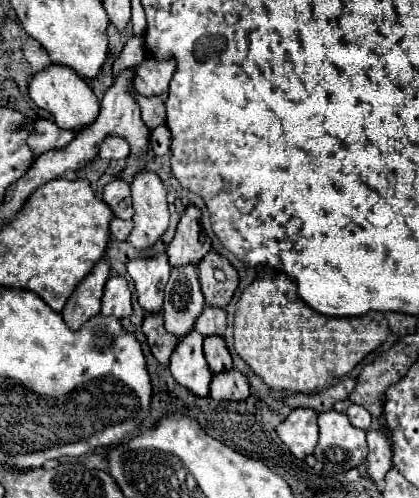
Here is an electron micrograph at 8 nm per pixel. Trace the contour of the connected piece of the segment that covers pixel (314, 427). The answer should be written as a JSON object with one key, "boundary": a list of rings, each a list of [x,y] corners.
{"boundary":[[[295,408],[289,418],[277,428],[281,440],[297,458],[305,458],[315,452],[315,446],[319,442],[317,416],[319,414],[313,408]]]}

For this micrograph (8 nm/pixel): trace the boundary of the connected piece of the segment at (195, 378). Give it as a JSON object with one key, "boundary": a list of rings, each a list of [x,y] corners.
{"boundary":[[[191,332],[187,340],[179,342],[169,366],[173,378],[191,390],[195,396],[209,396],[209,382],[211,382],[211,370],[203,356],[203,338],[199,332]]]}

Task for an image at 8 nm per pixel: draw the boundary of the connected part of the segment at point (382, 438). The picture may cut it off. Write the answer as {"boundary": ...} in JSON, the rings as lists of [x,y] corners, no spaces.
{"boundary":[[[385,428],[369,430],[367,432],[367,444],[369,444],[369,476],[373,482],[381,482],[385,474],[391,470],[391,456],[393,456],[393,432]]]}

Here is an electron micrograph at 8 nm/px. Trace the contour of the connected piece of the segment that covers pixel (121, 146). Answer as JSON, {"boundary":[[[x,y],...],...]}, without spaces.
{"boundary":[[[109,136],[101,148],[99,148],[99,156],[105,158],[105,160],[123,160],[129,156],[129,144],[124,138],[115,138],[115,136]]]}

